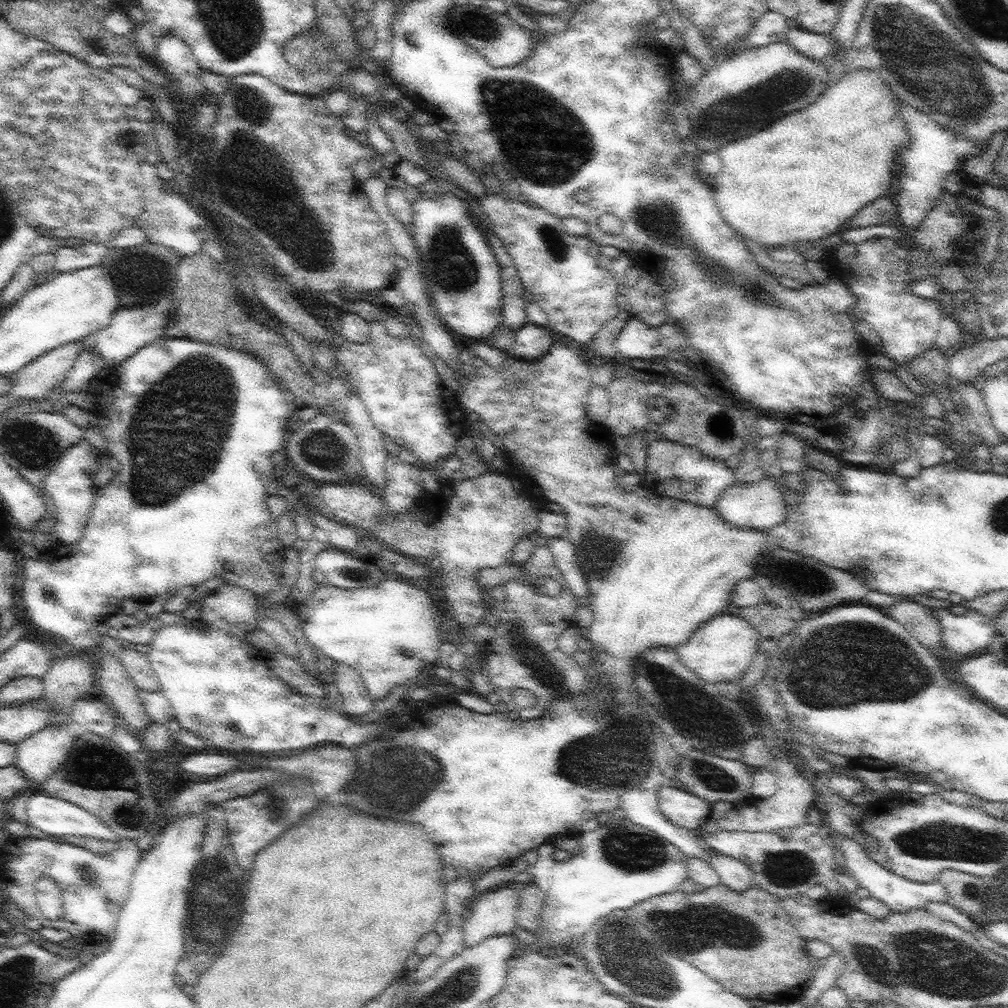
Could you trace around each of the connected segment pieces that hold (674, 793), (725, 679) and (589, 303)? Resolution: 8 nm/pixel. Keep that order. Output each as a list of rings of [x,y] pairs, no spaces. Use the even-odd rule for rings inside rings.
[[[660,787],[658,802],[664,816],[694,832],[701,830],[712,812],[712,805],[708,801],[681,788]]]
[[[722,613],[696,629],[688,641],[674,648],[689,669],[710,684],[738,684],[759,650],[758,630],[740,616]]]
[[[486,192],[479,199],[473,201],[477,211],[488,217],[495,236],[503,243],[512,255],[520,280],[528,292],[532,293],[536,302],[547,314],[548,326],[560,335],[566,335],[580,344],[590,344],[600,328],[615,317],[619,311],[617,307],[619,281],[611,269],[600,267],[598,244],[588,236],[572,236],[564,229],[561,218],[552,212],[539,208],[536,204],[530,206],[518,200],[506,199],[499,192]]]

